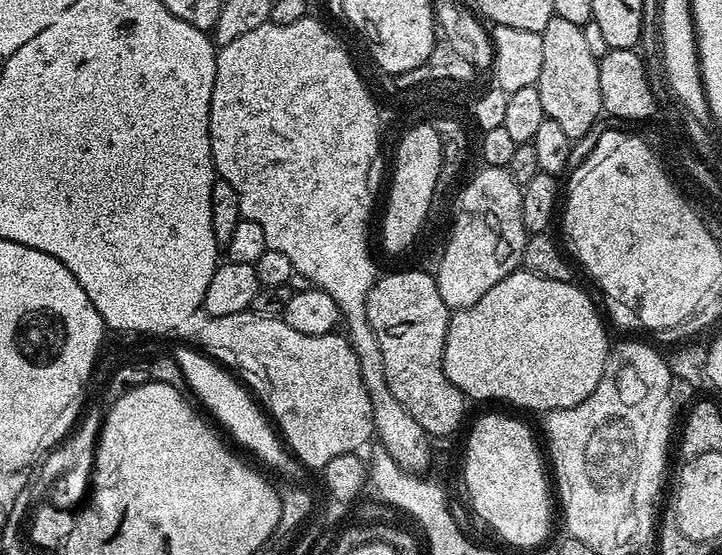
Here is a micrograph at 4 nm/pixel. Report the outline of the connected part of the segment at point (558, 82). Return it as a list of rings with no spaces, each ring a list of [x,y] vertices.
[[[553,15],[550,22],[546,22],[542,38],[542,74],[535,82],[538,94],[542,94],[542,110],[545,117],[554,122],[566,133],[566,138],[574,142],[591,130],[596,124],[596,119],[604,112],[602,90],[600,89],[600,62],[597,53],[592,53],[592,44],[588,41],[585,29],[574,22],[566,22],[566,18]]]

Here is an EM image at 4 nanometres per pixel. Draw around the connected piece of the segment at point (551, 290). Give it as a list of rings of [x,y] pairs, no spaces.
[[[517,270],[512,272],[498,286],[494,286],[482,296],[478,302],[471,304],[469,308],[462,308],[451,313],[448,322],[448,333],[446,334],[446,346],[444,347],[444,369],[454,382],[464,391],[465,397],[476,400],[509,400],[520,408],[533,408],[539,414],[553,412],[555,408],[569,408],[578,406],[598,386],[598,382],[604,377],[605,371],[610,363],[610,348],[608,352],[608,332],[592,305],[592,300],[579,288],[576,282],[554,281],[550,277],[537,275],[532,271]]]

